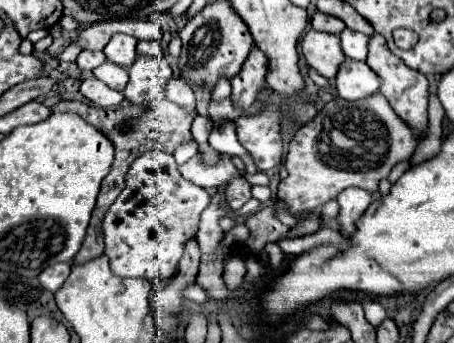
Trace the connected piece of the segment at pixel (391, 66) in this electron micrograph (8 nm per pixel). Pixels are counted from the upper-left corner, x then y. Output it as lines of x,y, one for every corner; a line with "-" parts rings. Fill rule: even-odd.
373,34
369,38
369,56
367,56
369,68
379,76
381,88
379,92
387,98
395,114
405,120
417,134
423,134
427,128
427,78
421,72
411,70
409,66
403,64
401,58
397,58
393,52
389,52
385,38
381,34

